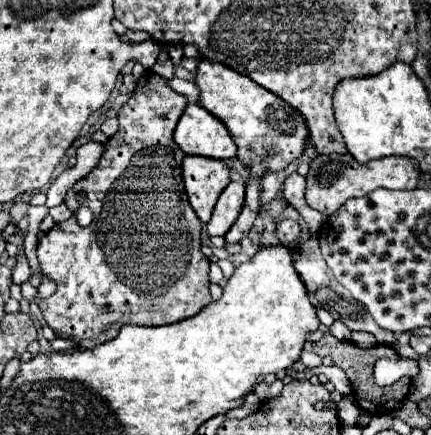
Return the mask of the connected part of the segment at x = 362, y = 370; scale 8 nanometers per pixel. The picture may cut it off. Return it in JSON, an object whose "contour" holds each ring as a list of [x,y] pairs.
{"contour":[[[324,334],[318,342],[312,342],[312,344],[306,342],[306,344],[304,344],[304,350],[314,352],[314,354],[318,354],[318,356],[330,356],[330,358],[334,360],[334,364],[336,364],[338,368],[342,368],[342,370],[346,372],[346,376],[350,378],[358,408],[362,408],[364,412],[368,412],[368,414],[372,414],[372,416],[376,416],[378,412],[392,412],[392,410],[408,396],[408,390],[410,390],[410,378],[408,378],[408,376],[400,378],[398,382],[394,382],[394,384],[388,386],[388,388],[380,388],[380,386],[374,382],[374,376],[372,376],[372,368],[374,368],[374,364],[376,364],[378,358],[392,358],[392,360],[398,358],[398,354],[396,354],[396,350],[394,350],[392,346],[378,344],[378,346],[372,346],[372,348],[364,350],[364,348],[354,346],[354,344],[348,342],[348,340],[346,340],[346,342],[340,342],[340,340],[336,340],[334,336]]]}

